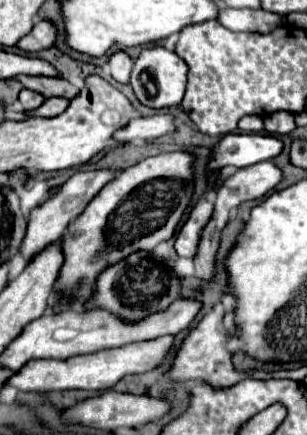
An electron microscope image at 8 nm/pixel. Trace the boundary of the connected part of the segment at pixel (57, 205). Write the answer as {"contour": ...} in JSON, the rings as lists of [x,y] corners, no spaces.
{"contour":[[[80,171],[76,175],[72,175],[56,193],[54,197],[46,199],[42,205],[36,205],[30,211],[30,219],[28,219],[28,231],[24,237],[24,243],[20,247],[20,253],[26,261],[32,261],[34,255],[42,253],[48,245],[54,245],[62,239],[66,227],[78,219],[78,215],[84,211],[84,207],[96,197],[96,193],[110,181],[114,179],[118,173],[116,171]]]}

